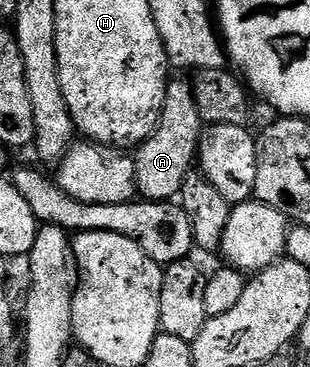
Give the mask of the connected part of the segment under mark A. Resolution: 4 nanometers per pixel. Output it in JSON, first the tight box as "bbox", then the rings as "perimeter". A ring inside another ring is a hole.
{"bbox":[135,81,202,202],"perimeter":[[[169,81],[164,97],[164,107],[152,135],[135,147],[136,192],[149,202],[166,202],[175,199],[188,174],[193,173],[198,158],[202,123],[198,106],[194,104],[194,92],[187,81]]]}

